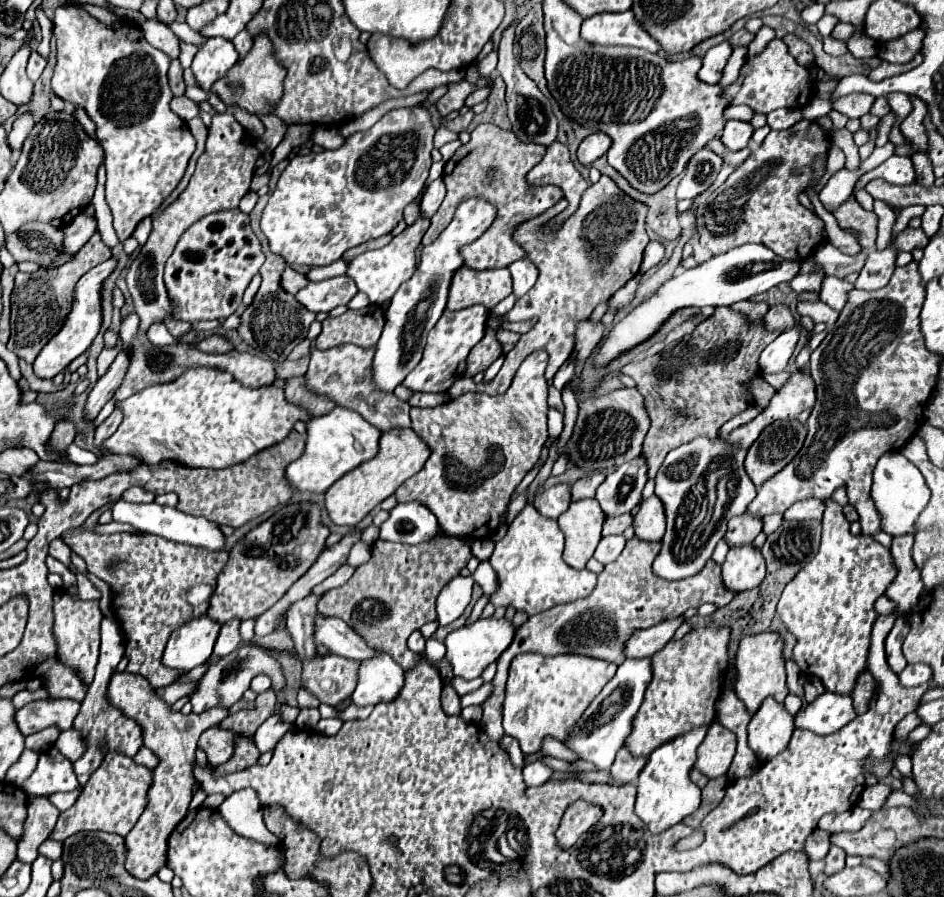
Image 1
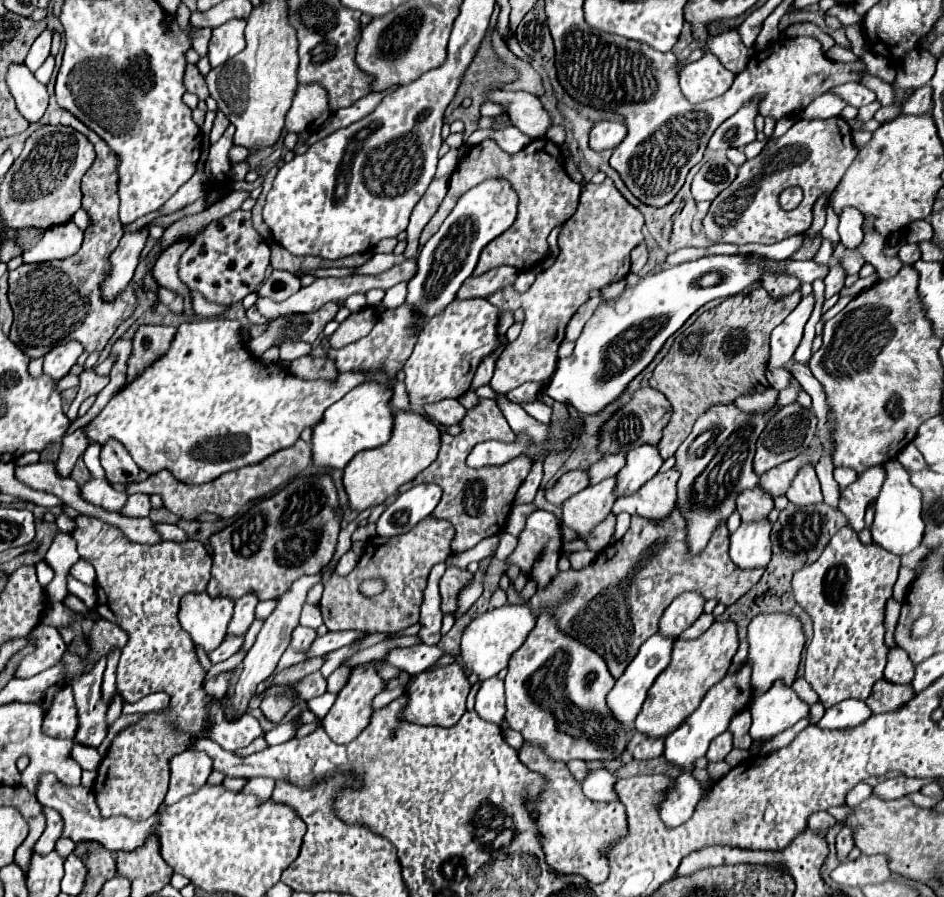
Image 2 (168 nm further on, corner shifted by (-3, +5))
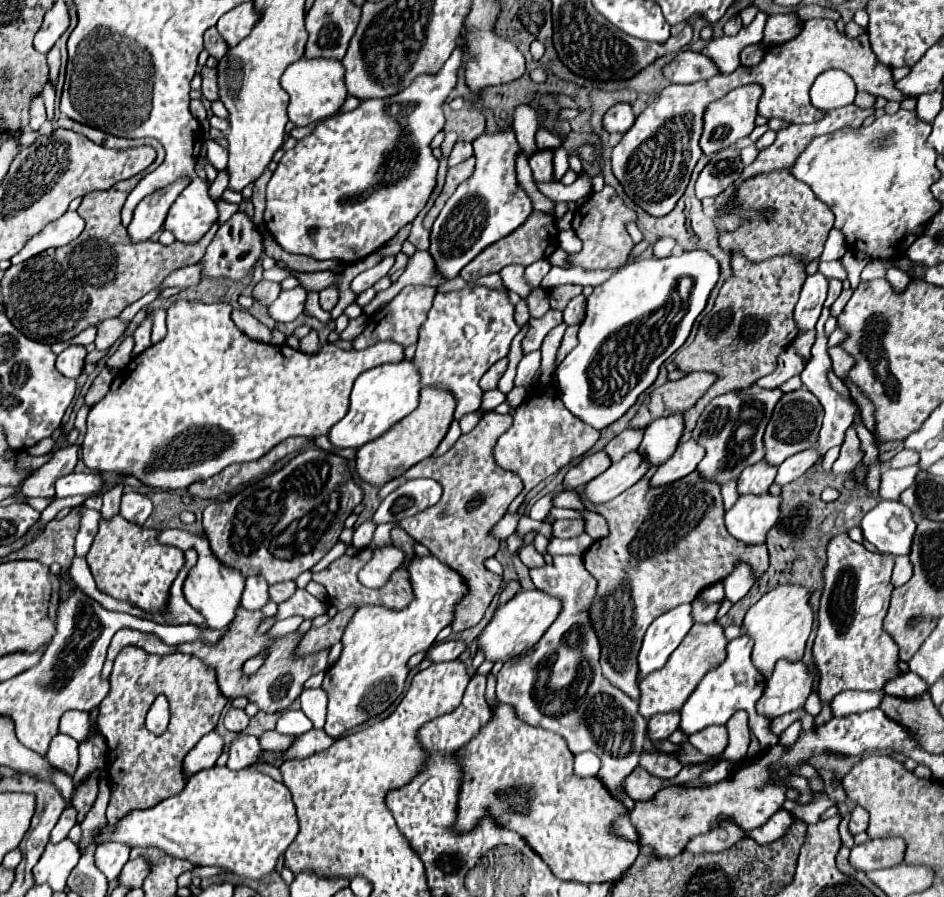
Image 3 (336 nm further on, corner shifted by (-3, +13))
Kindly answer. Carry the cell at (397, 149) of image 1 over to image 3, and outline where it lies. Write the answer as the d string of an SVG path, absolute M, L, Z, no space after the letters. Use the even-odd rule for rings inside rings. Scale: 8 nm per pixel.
M460 36L454 52L438 74L420 74L406 90L390 98L364 100L356 110L318 124L310 136L298 140L298 144L282 156L266 188L264 222L286 252L314 256L316 260L338 258L350 264L376 252L418 216L436 186L438 158L432 154L430 142L444 128L442 104L458 82L458 70L466 58L464 44L466 38ZM310 228L316 228L312 238L308 236Z

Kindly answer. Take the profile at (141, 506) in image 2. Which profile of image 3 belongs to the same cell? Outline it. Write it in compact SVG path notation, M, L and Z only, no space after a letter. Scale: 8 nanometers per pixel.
M124 492L120 502L120 516L132 524L144 524L152 512L152 502L140 492Z

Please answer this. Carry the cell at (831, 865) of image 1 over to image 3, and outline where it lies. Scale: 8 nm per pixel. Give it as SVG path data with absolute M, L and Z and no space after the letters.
M856 806L852 810L852 816L850 816L850 824L848 824L848 830L850 834L860 834L868 828L868 812L862 808L862 806Z

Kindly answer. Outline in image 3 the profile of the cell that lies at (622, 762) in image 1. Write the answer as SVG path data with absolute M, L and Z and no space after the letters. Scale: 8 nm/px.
M668 712L668 714L656 714L648 720L648 734L646 738L656 742L656 740L666 740L674 730L678 728L678 712Z

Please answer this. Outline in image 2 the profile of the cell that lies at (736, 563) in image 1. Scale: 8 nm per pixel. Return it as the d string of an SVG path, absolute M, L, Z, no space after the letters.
M768 518L742 522L734 534L730 534L730 558L742 568L764 568L770 562L770 530Z

